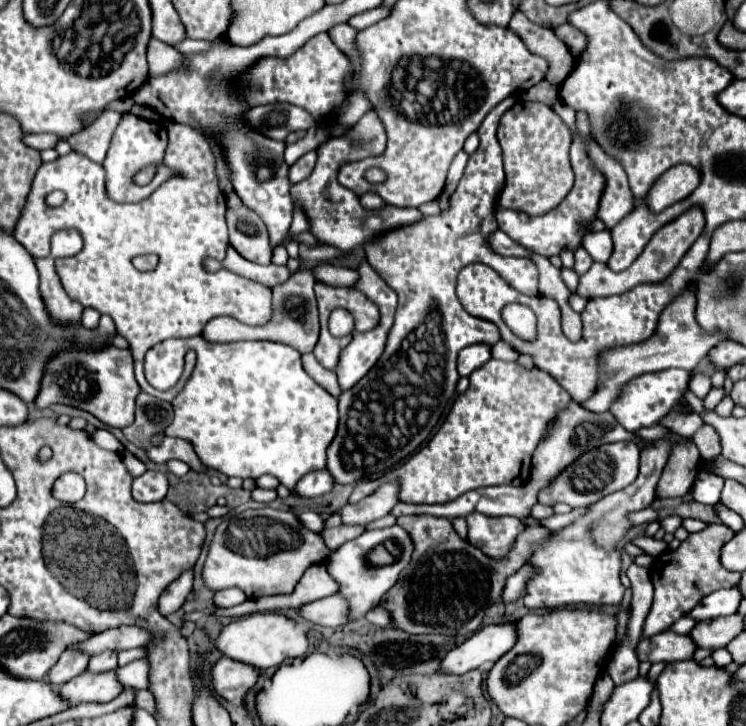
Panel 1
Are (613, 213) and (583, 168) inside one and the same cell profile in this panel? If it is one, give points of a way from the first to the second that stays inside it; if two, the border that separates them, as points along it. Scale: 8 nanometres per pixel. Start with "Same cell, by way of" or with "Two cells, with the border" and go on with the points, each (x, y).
Two cells, with the border (592, 140), (589, 139), (587, 141), (589, 155), (593, 163), (601, 169), (606, 177), (606, 189), (599, 202), (598, 219)

